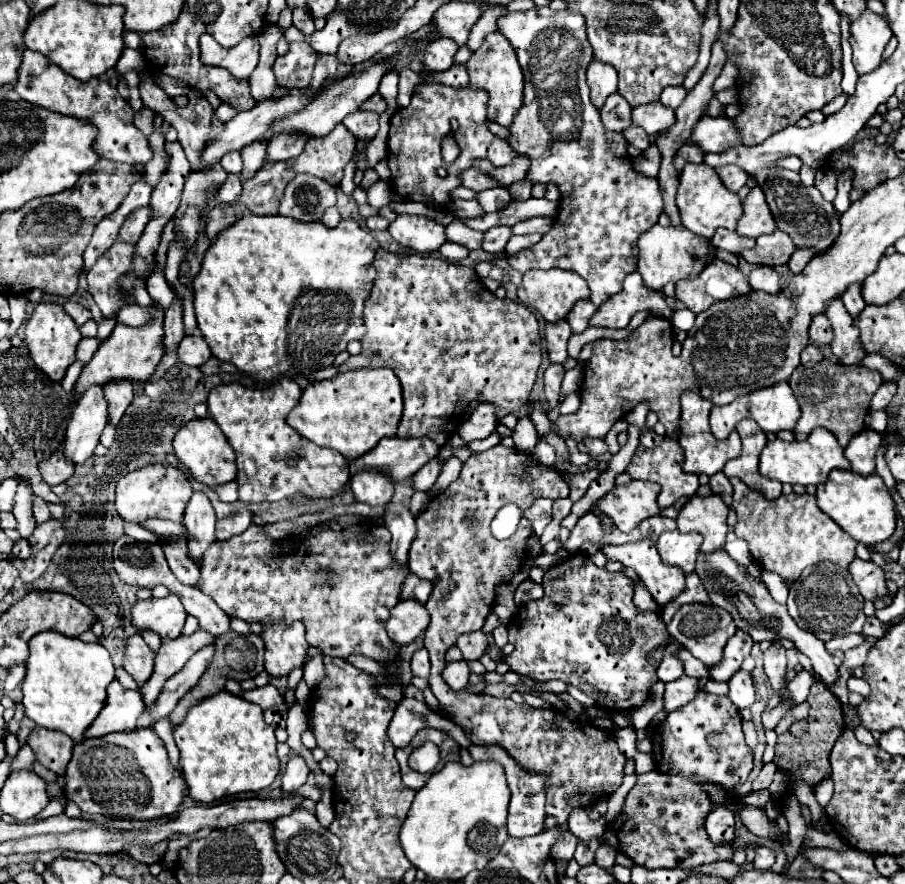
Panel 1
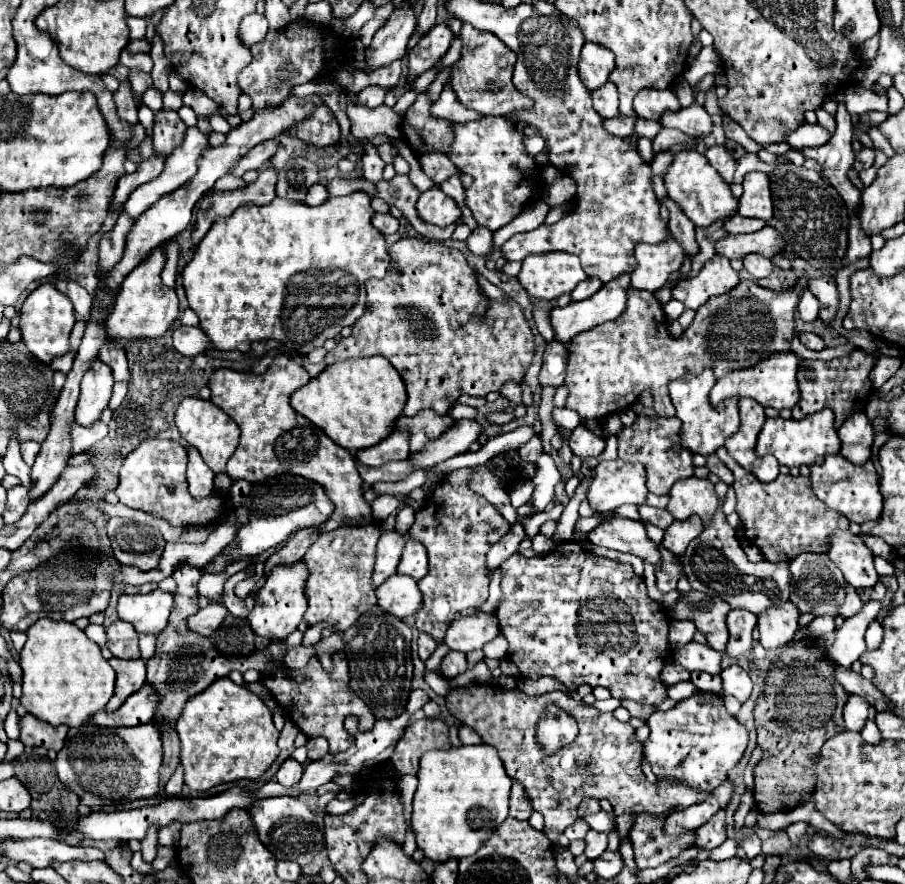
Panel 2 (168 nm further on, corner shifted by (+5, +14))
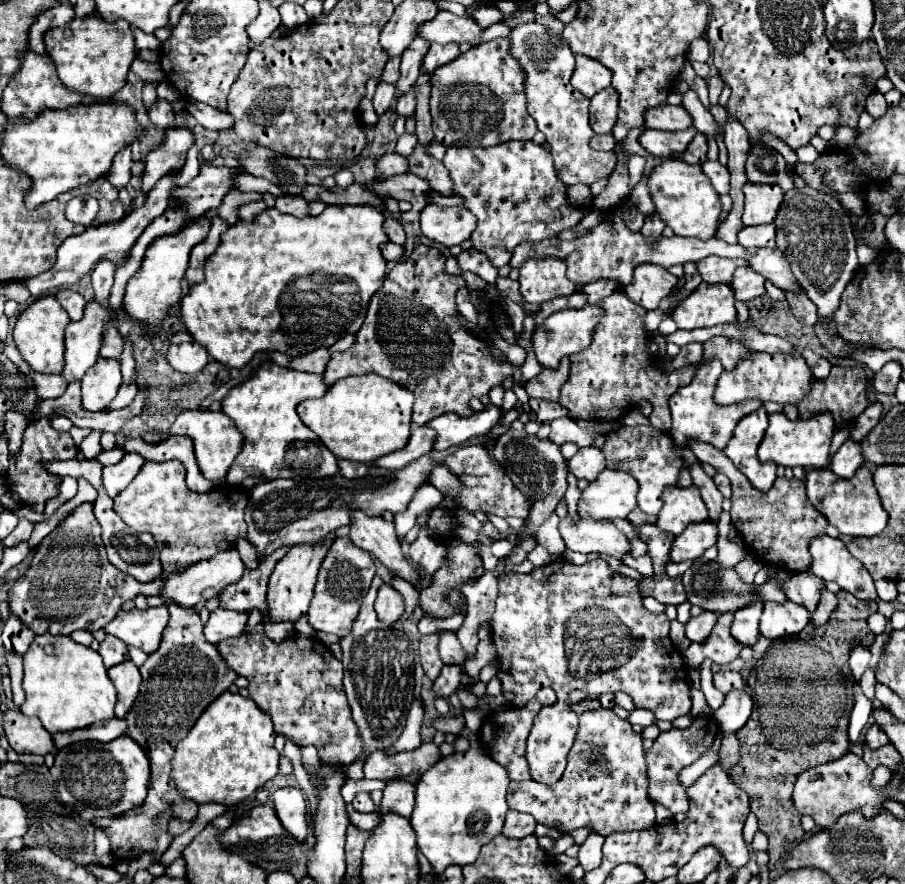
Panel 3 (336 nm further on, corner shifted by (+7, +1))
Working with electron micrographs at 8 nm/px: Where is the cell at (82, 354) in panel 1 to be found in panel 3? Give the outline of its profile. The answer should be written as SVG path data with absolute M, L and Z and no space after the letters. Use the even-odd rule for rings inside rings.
M34 373L34 387L36 387L40 399L56 399L66 391L68 383L64 383L64 375Z

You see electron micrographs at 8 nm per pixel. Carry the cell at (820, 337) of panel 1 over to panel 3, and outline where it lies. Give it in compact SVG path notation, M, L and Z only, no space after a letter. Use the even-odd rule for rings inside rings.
M786 293L786 299L790 303L790 309L794 313L794 317L802 323L802 325L808 325L808 327L814 327L814 323L818 321L818 315L816 315L816 305L806 297L806 295L796 295L796 293Z

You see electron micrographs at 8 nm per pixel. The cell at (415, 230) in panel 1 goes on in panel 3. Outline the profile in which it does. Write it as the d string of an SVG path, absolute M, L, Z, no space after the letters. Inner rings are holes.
M430 203L420 213L422 233L442 247L460 245L476 229L476 217L466 207L440 207Z

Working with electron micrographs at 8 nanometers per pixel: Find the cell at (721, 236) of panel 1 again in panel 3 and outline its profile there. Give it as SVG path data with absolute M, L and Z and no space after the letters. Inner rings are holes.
M760 225L760 227L744 227L738 233L738 243L742 247L776 247L774 243L774 225Z

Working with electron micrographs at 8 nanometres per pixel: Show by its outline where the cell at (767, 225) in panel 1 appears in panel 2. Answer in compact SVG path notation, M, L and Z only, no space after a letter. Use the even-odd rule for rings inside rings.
M750 172L744 176L744 194L738 200L738 214L746 218L772 218L772 196L770 196L770 176L764 172Z

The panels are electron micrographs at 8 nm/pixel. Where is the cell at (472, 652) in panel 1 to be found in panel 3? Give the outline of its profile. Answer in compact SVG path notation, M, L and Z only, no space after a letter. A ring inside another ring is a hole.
M440 633L440 645L438 645L440 657L446 665L464 665L464 649L460 647L460 641L456 639L456 633Z

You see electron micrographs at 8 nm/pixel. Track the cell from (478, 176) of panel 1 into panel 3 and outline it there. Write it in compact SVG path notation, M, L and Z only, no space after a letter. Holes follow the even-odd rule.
M402 173L402 175L394 175L382 183L370 183L366 185L368 189L372 189L378 197L394 197L398 201L410 201L413 207L407 213L401 214L402 225L413 222L418 219L420 212L428 205L428 191L430 191L430 183L426 183L426 179L420 179L418 175L412 173Z

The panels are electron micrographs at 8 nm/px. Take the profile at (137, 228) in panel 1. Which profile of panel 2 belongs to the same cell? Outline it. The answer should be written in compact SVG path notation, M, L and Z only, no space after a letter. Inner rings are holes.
M120 214L116 226L102 236L102 240L100 240L100 260L98 260L100 274L108 272L114 264L120 262L124 246L126 246L126 236L128 236L132 224L134 222L130 222L126 218L126 214Z

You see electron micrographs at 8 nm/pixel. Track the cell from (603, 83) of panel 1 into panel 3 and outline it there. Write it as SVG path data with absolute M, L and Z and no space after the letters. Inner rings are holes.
M576 55L572 85L582 95L586 95L588 99L594 97L598 91L610 85L610 79L612 79L612 71L608 71L602 63L596 63L596 59L588 59L586 55Z

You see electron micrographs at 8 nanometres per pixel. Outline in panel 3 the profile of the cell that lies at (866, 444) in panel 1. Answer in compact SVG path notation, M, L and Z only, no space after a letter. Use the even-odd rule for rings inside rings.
M848 439L848 441L844 441L844 443L840 445L840 449L834 453L834 459L832 459L830 469L832 469L838 477L848 479L848 477L852 477L852 475L858 471L858 467L862 467L862 465L864 465L862 445L860 445L858 441Z

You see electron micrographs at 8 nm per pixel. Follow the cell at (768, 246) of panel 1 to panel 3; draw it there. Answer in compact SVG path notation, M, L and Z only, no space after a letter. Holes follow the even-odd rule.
M708 257L698 261L698 273L706 283L732 283L732 275L738 267L744 265L744 259L726 259L726 257Z

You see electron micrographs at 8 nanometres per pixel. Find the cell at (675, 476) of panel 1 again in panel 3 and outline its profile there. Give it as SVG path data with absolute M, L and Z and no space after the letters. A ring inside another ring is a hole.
M652 425L622 427L606 435L606 445L602 451L606 455L608 469L626 471L638 481L638 507L648 515L658 515L658 511L662 509L662 491L666 487L676 487L680 471L684 469L684 459L676 453L670 433L660 431Z

